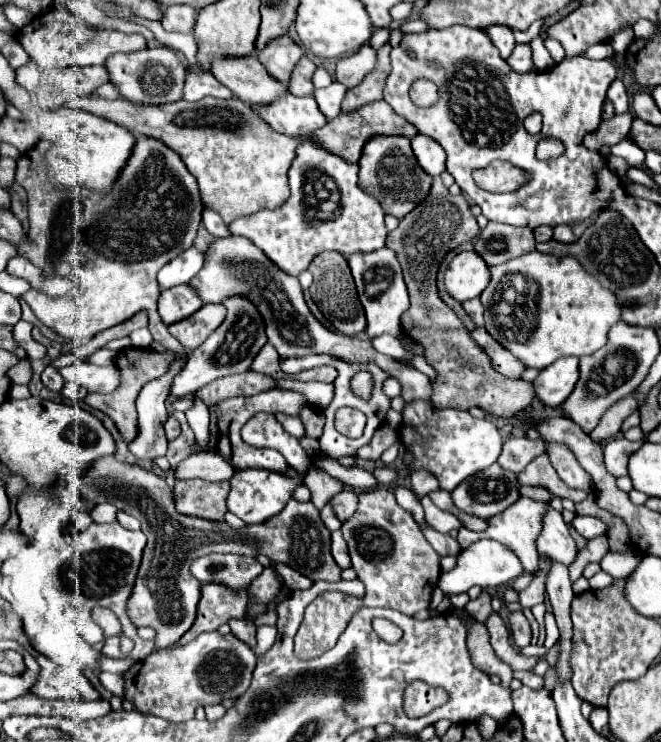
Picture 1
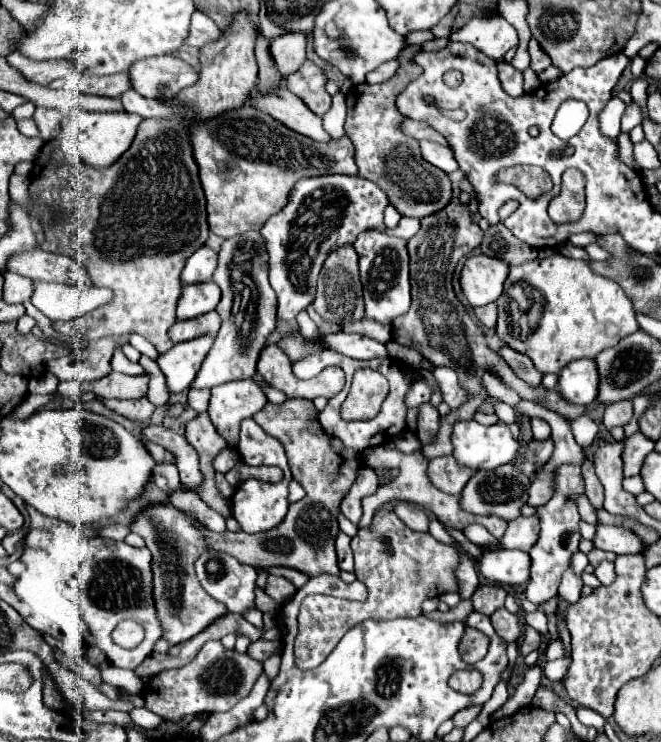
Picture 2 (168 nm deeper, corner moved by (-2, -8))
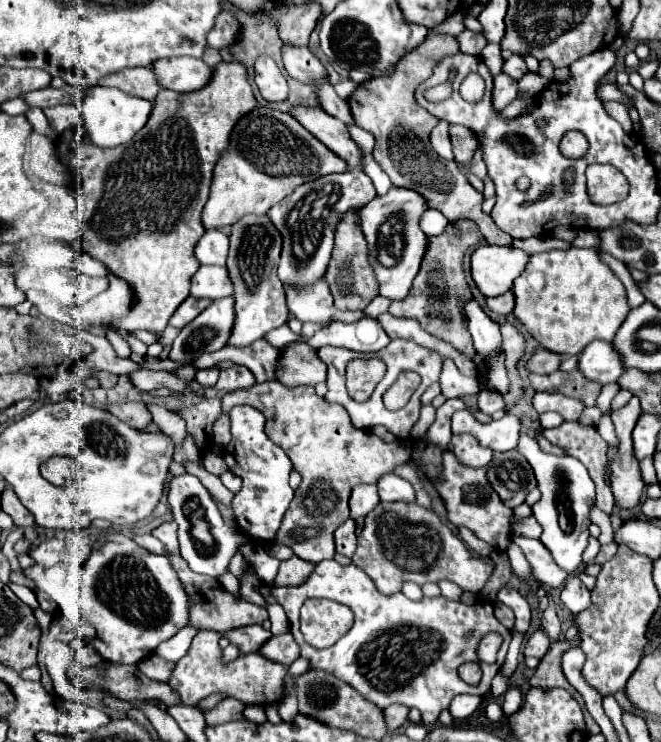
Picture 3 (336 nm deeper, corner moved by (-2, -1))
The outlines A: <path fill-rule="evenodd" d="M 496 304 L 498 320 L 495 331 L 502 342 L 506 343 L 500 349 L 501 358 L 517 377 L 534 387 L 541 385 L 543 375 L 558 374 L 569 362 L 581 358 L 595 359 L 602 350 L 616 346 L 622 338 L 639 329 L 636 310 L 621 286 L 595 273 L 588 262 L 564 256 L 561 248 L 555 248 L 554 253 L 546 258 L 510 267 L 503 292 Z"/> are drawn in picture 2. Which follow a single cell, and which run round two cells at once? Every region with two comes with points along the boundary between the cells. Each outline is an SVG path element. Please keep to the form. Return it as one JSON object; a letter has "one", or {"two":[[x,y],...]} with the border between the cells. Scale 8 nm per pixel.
{"A":{"two":[[506,345],[524,353],[544,374]]}}

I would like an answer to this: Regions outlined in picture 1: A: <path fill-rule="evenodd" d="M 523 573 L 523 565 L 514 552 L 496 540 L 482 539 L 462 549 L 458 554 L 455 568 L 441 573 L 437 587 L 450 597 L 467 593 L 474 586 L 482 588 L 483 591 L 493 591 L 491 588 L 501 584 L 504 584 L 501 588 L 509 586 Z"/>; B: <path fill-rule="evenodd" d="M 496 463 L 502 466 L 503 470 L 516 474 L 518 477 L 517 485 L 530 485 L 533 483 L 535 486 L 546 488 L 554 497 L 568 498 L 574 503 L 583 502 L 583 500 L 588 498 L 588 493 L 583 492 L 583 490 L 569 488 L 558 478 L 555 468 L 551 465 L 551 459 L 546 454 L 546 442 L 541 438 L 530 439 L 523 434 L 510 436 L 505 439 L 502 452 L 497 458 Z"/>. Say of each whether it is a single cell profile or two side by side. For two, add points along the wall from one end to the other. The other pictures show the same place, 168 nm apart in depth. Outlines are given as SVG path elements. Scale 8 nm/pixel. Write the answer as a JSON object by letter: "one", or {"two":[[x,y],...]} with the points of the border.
{"A":"one","B":{"two":[[545,453],[535,457],[516,475]]}}

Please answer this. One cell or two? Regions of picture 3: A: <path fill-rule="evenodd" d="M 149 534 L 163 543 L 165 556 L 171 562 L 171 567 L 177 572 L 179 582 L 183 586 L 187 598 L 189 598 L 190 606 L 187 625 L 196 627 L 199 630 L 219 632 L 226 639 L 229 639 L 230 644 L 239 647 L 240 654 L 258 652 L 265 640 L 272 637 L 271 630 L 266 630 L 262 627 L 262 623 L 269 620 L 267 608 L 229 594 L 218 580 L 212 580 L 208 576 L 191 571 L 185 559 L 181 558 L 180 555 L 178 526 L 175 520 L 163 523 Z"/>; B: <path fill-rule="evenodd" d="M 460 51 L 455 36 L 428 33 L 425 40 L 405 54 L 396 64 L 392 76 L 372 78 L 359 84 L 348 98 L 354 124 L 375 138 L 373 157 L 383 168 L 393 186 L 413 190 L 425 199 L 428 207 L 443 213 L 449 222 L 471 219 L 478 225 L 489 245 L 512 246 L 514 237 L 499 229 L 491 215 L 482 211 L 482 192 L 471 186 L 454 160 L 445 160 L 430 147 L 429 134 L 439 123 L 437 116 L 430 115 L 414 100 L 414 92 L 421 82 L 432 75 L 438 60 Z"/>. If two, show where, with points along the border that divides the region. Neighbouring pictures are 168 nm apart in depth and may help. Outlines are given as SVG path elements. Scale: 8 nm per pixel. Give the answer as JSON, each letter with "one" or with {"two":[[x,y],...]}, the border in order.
{"A":{"two":[[261,624],[253,623],[245,626],[236,626],[221,633]]},"B":"one"}

